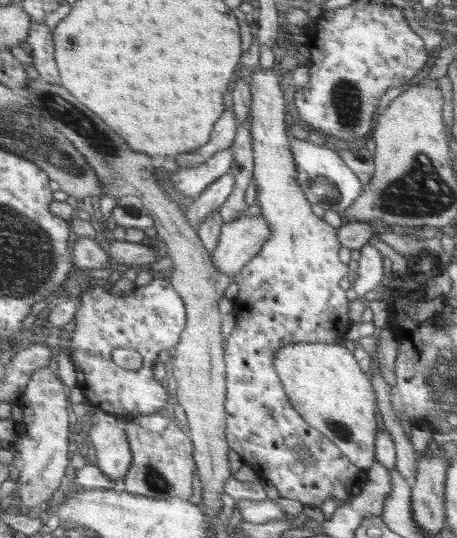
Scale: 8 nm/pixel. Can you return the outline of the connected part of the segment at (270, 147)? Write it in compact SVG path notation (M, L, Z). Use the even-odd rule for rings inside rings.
M256 67L253 70L253 75L251 75L251 87L249 87L249 92L251 92L251 138L253 138L253 161L254 170L252 173L252 179L257 185L257 195L256 202L257 205L261 207L263 218L267 219L267 222L273 228L273 235L269 237L269 240L262 245L259 253L242 269L241 272L237 272L232 275L234 281L239 285L237 298L233 300L232 311L234 312L236 324L234 329L231 330L229 335L229 340L227 341L226 353L226 437L229 439L230 449L236 451L240 456L245 465L249 466L257 475L257 479L261 483L269 481L275 485L275 489L279 492L280 497L285 497L285 499L295 499L303 505L315 505L315 507L321 507L326 503L326 500L330 497L338 499L340 505L345 505L350 499L357 497L361 493L363 486L368 477L368 470L359 468L350 461L350 458L346 456L336 446L332 441L329 441L318 429L311 426L291 405L290 398L287 397L285 387L282 385L282 380L278 376L278 370L274 366L274 358L277 356L279 350L282 349L284 345L291 345L292 343L336 343L335 341L340 341L345 339L342 335L345 335L351 327L351 319L349 319L349 299L347 299L347 293L339 287L339 281L345 279L349 275L349 267L343 265L337 257L339 249L341 249L341 242L338 240L338 233L331 227L331 224L321 221L317 215L311 213L311 205L307 203L303 191L301 191L302 186L298 184L297 179L297 169L295 167L294 153L291 150L291 145L287 141L287 133L285 133L285 117L283 117L283 93L277 85L277 79L275 79L275 73L273 70L262 70ZM296 445L304 445L306 449L310 450L310 459L300 460L298 453L295 453Z

